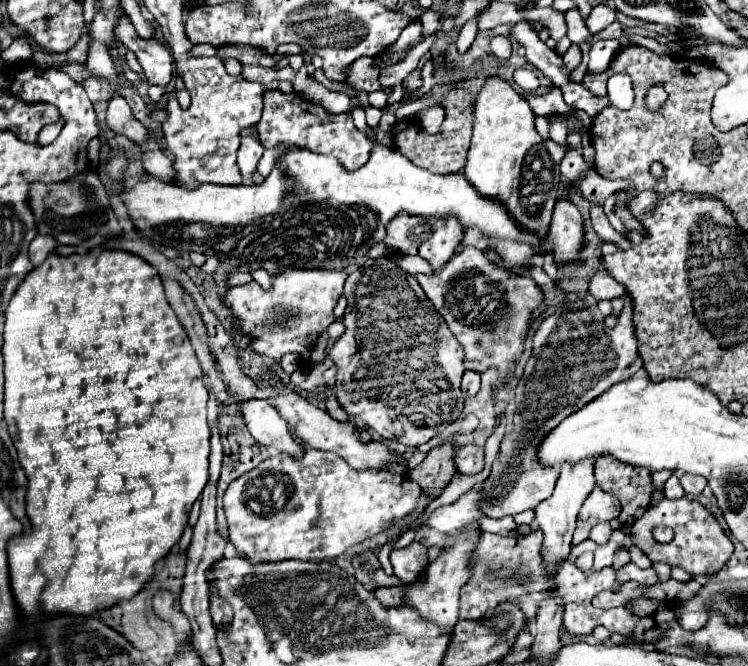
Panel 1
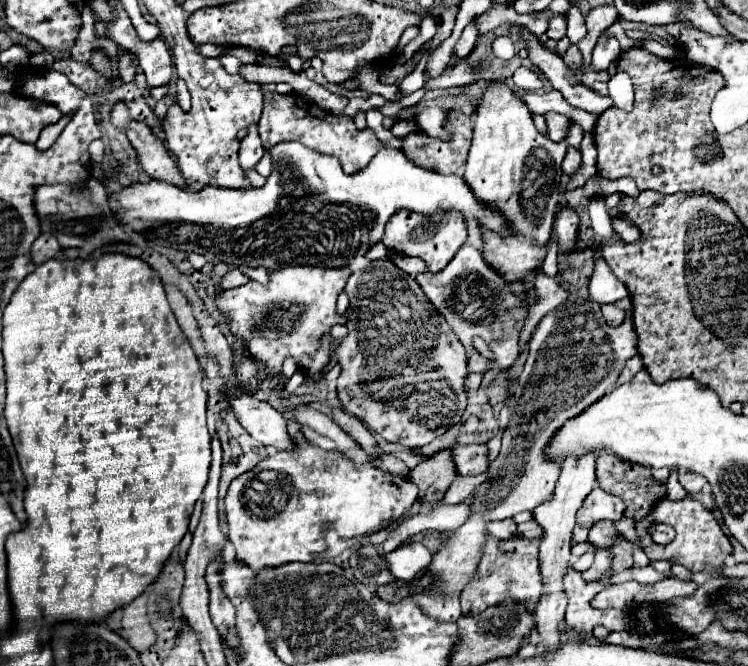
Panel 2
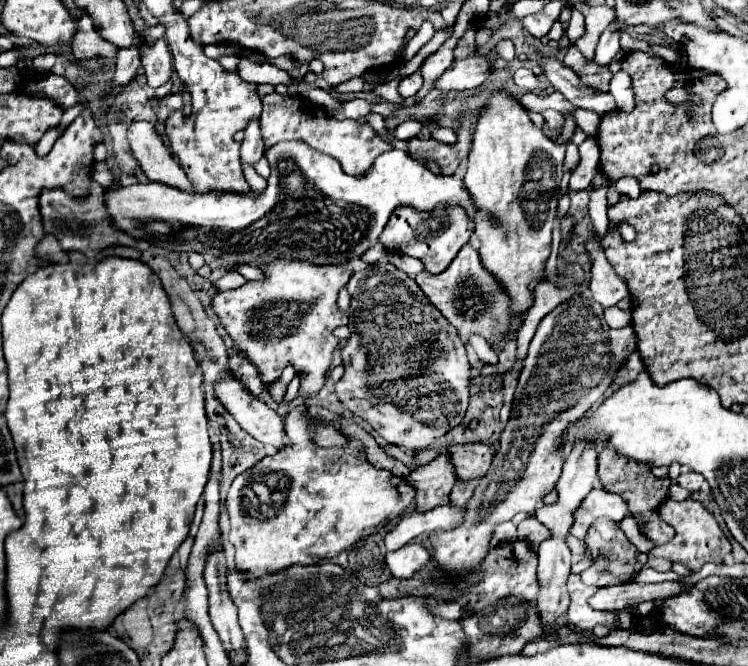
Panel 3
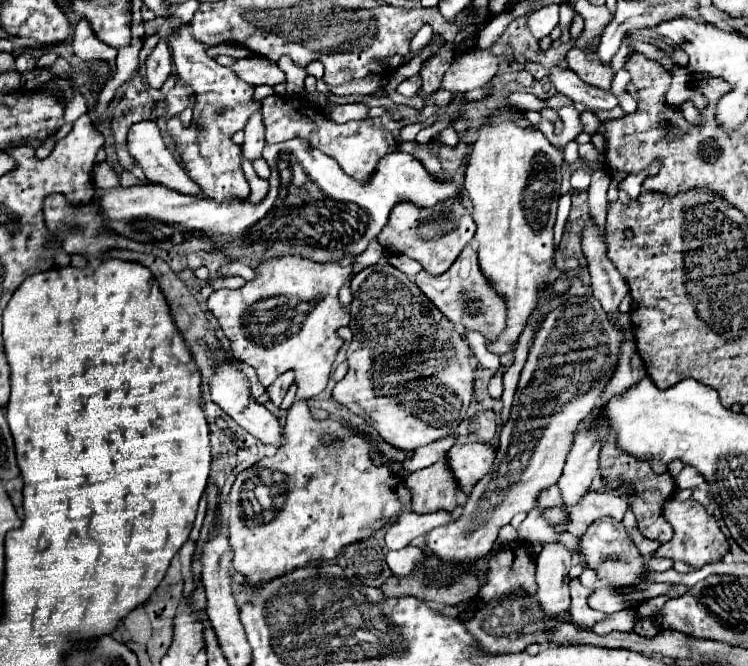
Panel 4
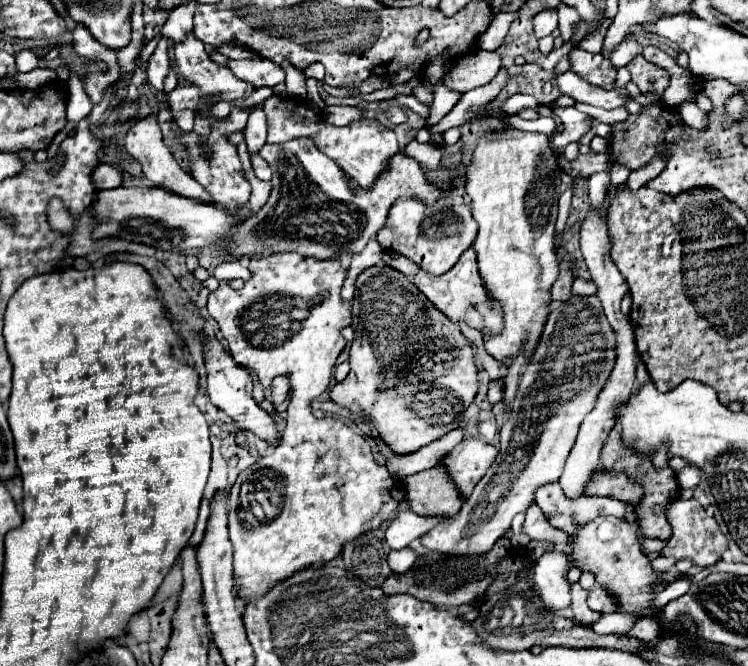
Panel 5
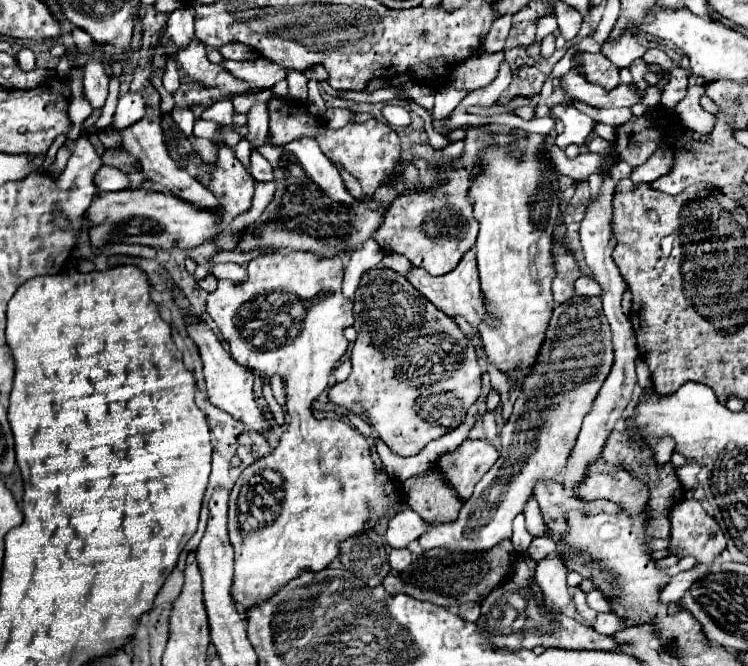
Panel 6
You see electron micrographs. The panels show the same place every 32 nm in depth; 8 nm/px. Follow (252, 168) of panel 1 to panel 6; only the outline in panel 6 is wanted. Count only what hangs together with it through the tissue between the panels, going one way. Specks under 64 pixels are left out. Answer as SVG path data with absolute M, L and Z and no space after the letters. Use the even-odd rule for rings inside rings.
M266 102L254 104L248 112L248 136L246 140L250 142L252 150L258 150L262 144L266 144L268 136L268 112L266 112Z

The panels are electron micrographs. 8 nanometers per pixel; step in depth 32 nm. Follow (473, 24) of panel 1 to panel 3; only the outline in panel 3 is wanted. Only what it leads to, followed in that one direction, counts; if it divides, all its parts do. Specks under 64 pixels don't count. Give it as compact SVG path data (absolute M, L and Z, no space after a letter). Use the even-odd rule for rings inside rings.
M469 27L460 40L458 40L457 45L454 48L454 58L462 59L474 52L477 48L475 38L476 29L474 27Z

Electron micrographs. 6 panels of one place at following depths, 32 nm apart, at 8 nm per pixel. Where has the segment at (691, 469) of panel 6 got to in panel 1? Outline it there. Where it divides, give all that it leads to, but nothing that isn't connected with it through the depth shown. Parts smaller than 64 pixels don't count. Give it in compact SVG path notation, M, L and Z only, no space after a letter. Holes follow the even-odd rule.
M682 474L680 476L680 484L686 492L686 498L694 500L696 496L702 494L704 486L706 486L706 478L700 478L700 476L692 476L692 474Z

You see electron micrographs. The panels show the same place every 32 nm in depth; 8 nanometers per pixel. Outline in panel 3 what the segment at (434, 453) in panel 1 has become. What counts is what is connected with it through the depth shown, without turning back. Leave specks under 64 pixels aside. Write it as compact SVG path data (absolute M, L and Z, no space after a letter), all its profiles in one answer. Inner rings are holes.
M440 454L432 462L418 466L410 472L406 482L412 482L412 486L416 486L416 508L420 512L448 504L448 494L456 482L450 456Z

